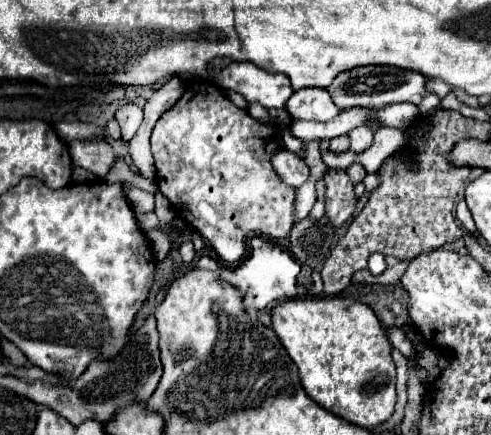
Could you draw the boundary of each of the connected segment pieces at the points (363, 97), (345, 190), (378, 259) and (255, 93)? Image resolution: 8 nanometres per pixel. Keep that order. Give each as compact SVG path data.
M358 66L352 68L350 72L340 72L330 84L328 94L332 96L334 104L340 108L350 108L350 106L386 108L398 102L412 102L416 106L422 106L424 116L430 116L434 110L440 108L440 98L432 92L426 92L424 84L426 78L418 72L408 72L394 66Z
M328 170L324 184L326 184L326 214L330 216L330 222L334 226L340 226L354 212L356 206L354 186L348 182L344 170Z
M372 254L372 256L368 258L368 270L370 270L374 276L382 274L382 272L386 270L386 260L384 260L384 256L382 256L382 254Z
M232 62L210 76L224 90L240 92L248 102L260 102L266 108L286 108L286 100L294 94L290 80L282 74L270 74L250 62Z

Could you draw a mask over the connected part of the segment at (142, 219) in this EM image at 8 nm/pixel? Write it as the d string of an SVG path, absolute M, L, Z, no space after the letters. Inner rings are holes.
M140 212L140 216L136 216L136 222L142 230L150 230L158 226L158 218L154 212Z

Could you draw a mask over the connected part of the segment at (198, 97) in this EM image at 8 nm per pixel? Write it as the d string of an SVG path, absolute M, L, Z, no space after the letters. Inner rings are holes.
M210 84L188 88L152 130L160 192L228 264L242 258L250 236L280 240L294 226L296 188L286 186L272 166L272 156L282 148L274 124L254 120Z

